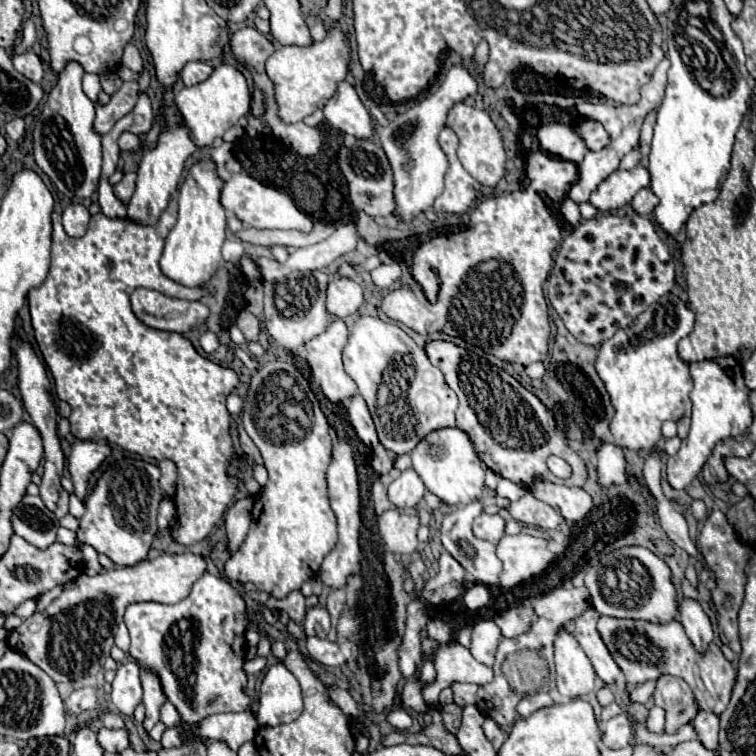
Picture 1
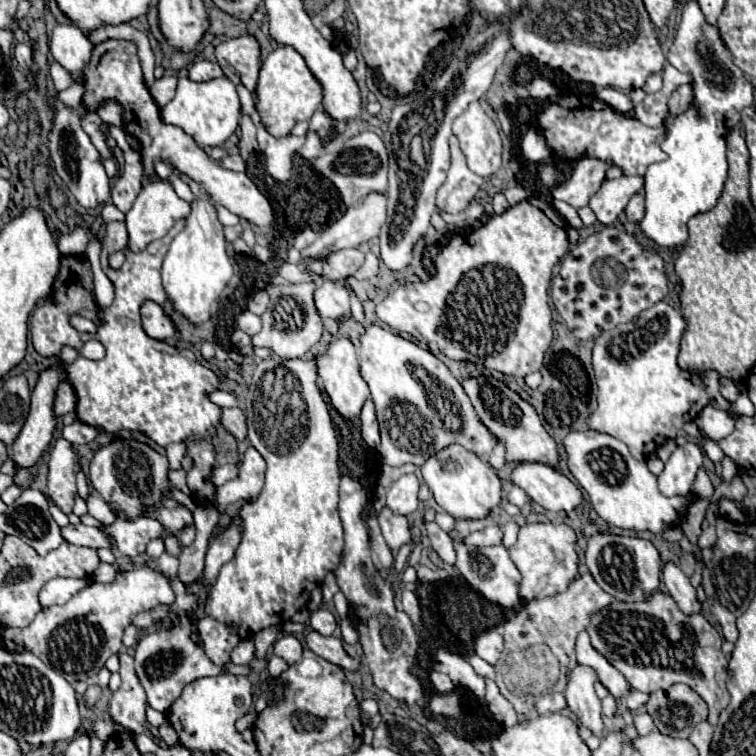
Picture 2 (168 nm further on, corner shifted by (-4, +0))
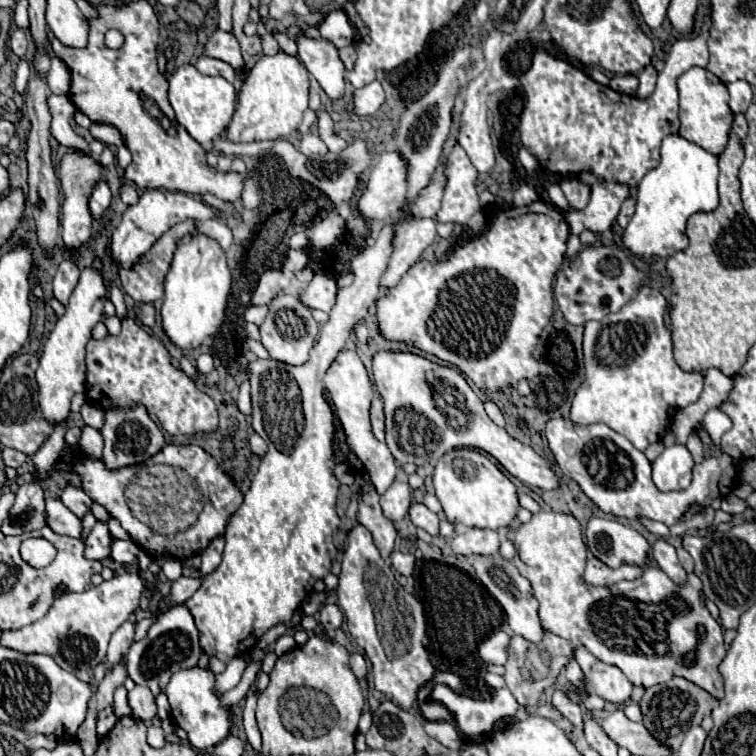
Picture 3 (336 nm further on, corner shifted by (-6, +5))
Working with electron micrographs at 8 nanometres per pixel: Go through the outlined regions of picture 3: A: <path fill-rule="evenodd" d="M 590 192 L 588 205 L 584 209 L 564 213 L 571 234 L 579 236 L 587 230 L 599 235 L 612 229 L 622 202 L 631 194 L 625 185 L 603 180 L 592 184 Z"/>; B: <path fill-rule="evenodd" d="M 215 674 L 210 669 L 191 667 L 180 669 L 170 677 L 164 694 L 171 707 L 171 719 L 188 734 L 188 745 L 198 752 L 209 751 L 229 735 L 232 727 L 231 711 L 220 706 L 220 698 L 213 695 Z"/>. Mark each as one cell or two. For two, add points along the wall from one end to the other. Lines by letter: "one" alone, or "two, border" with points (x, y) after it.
A: one
B: one

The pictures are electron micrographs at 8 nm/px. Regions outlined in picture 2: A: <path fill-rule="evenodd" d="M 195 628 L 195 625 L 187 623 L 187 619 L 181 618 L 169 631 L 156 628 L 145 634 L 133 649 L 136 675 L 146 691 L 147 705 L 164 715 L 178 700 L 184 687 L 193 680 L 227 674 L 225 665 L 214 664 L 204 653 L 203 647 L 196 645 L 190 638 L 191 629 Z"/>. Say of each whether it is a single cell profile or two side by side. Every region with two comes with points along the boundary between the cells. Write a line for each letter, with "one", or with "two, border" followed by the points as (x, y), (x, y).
A: one

